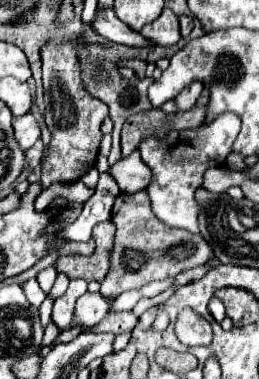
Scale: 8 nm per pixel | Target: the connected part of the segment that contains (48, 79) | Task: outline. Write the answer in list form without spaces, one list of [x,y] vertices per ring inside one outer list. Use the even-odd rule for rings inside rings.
[[[48,43],[42,47],[42,81],[46,103],[44,119],[50,129],[50,143],[42,159],[42,187],[50,187],[56,181],[76,181],[94,167],[102,141],[100,125],[108,117],[108,105],[84,91],[72,43]]]

